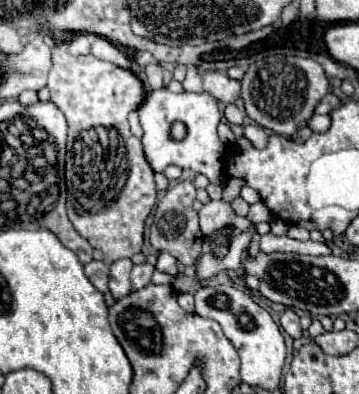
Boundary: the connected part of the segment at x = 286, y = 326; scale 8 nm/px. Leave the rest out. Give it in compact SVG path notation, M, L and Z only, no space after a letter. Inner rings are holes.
M285 310L281 314L281 328L291 336L291 338L301 338L301 326L299 326L299 316L293 310Z

